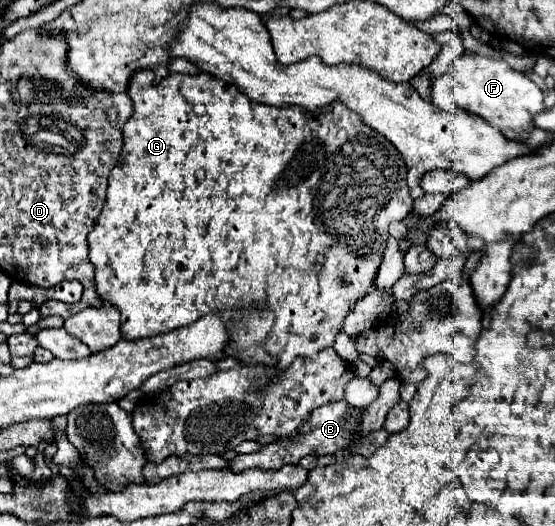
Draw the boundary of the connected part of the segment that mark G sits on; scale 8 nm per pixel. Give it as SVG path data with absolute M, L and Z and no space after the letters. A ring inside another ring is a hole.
M136 71L128 81L128 95L134 103L134 113L122 129L124 147L116 167L110 171L108 195L102 213L88 233L90 261L96 267L96 289L104 301L118 307L122 315L122 337L154 337L158 333L190 325L210 311L222 311L232 331L232 341L226 351L248 365L262 363L286 369L294 357L312 357L320 349L330 347L334 337L340 333L342 319L348 315L350 307L372 287L376 269L382 261L390 221L404 219L414 203L406 183L406 165L394 145L384 135L362 123L354 111L342 107L344 103L340 101L306 115L306 109L298 105L270 107L256 103L234 85L204 72L198 75L170 73L156 83L156 75L152 71ZM342 277L348 281L344 287L340 285Z

